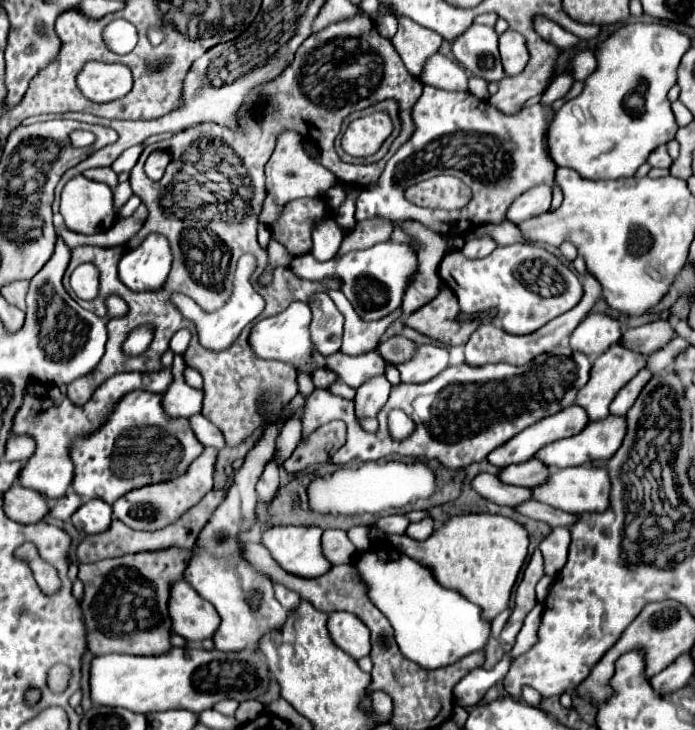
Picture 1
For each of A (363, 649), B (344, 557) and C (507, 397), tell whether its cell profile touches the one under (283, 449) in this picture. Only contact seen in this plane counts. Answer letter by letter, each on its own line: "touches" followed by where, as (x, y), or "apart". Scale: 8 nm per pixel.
A: apart
B: apart
C: touches (300, 421)

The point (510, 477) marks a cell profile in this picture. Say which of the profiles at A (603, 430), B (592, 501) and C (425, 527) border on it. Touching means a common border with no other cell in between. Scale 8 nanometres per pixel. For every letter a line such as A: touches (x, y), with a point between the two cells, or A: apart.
A: touches (542, 463)
B: touches (543, 481)
C: apart

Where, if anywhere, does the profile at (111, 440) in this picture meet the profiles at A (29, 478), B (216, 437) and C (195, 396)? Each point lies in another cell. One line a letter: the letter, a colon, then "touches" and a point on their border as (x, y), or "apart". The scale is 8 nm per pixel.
A: touches (99, 425)
B: touches (195, 434)
C: touches (169, 413)

